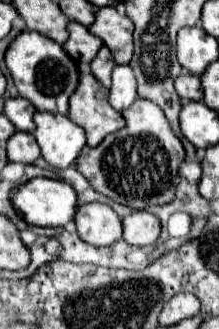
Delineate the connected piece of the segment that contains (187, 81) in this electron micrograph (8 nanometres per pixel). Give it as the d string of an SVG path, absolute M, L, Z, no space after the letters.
M183 71L177 79L175 79L175 91L179 93L181 99L189 99L189 101L201 101L203 97L203 89L201 89L201 77Z

